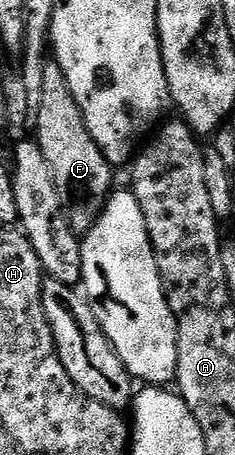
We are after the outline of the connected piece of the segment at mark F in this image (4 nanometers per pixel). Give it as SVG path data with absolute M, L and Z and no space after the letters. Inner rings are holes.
M47 60L44 64L41 91L41 112L37 116L33 138L49 163L49 172L53 172L53 184L57 184L57 196L61 200L67 223L71 225L75 234L86 236L101 216L101 212L107 206L107 199L113 193L113 167L105 160L101 148L97 148L85 124L81 108L77 100L73 100L73 92L69 92L65 72L61 72L54 60Z

